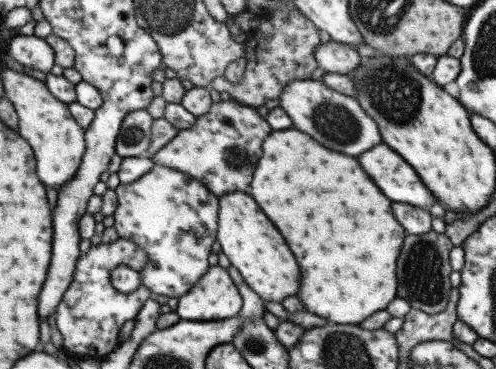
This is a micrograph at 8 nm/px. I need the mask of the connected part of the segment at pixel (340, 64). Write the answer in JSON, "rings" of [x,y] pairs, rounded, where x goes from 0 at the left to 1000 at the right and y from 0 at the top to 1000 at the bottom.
{"rings":[[[667,103],[657,119],[637,125],[633,157],[639,163],[641,179],[657,198],[702,203],[724,182],[732,157],[714,127],[673,111]]]}

